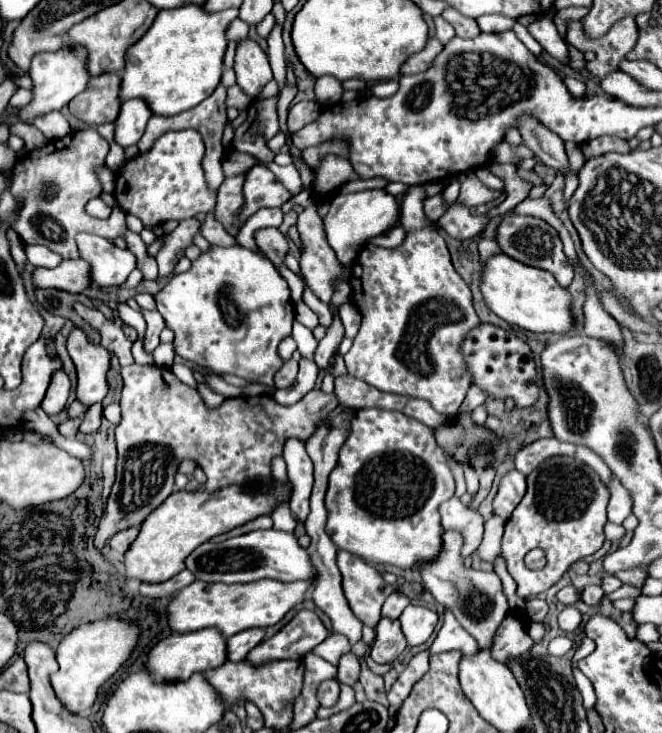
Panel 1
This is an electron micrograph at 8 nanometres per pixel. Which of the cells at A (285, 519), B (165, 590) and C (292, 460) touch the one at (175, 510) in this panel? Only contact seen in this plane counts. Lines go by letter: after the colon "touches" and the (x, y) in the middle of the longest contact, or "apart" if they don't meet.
A: touches (277, 502)
B: touches (164, 580)
C: touches (290, 490)

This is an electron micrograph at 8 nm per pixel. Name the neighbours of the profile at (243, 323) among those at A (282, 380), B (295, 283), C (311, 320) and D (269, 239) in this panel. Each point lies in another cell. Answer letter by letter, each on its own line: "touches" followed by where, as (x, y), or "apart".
A: touches (276, 372)
B: touches (286, 282)
C: touches (294, 312)
D: touches (266, 256)

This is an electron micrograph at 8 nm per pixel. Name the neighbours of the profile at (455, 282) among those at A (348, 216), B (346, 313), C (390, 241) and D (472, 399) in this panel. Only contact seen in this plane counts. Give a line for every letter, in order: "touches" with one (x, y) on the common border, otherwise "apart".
A: touches (357, 255)
B: touches (360, 320)
C: touches (389, 247)
D: touches (462, 401)

